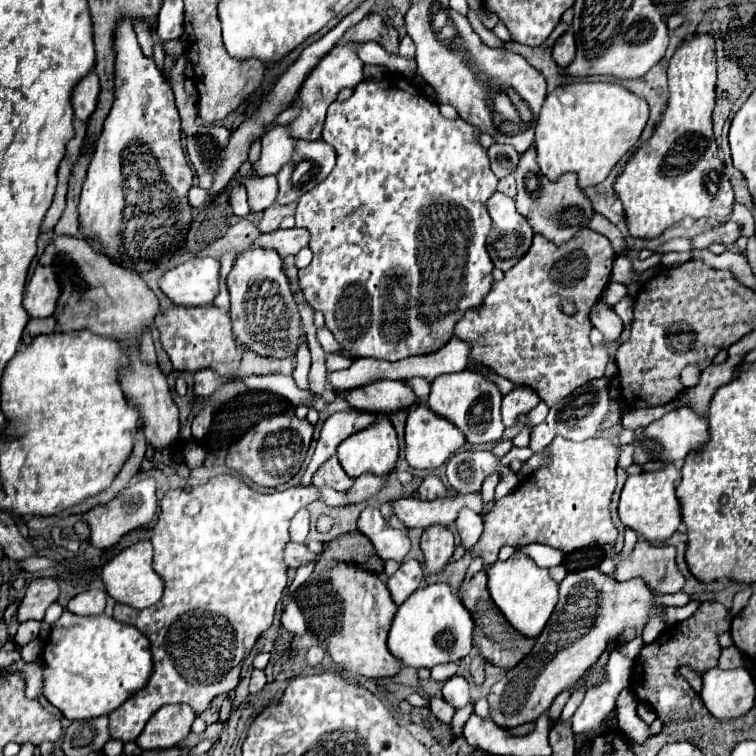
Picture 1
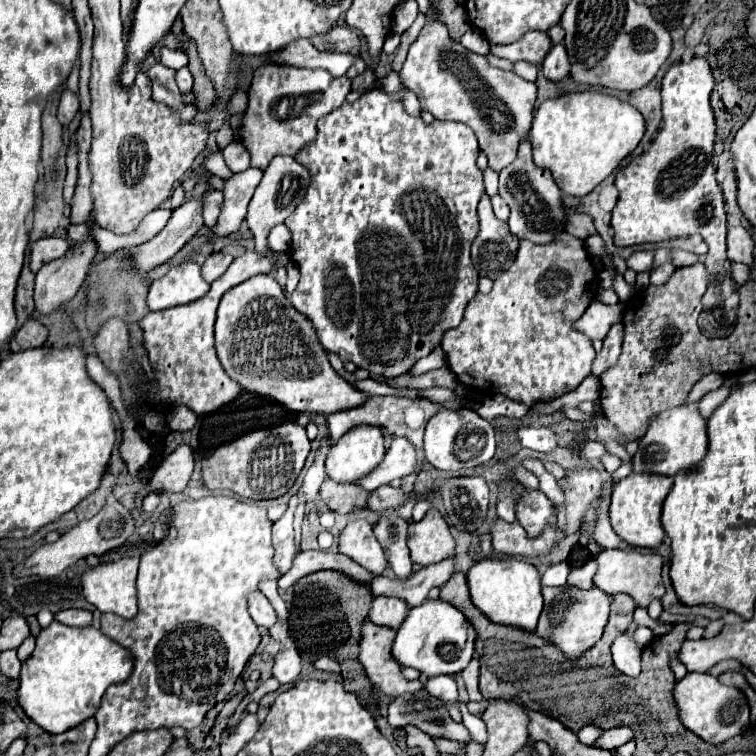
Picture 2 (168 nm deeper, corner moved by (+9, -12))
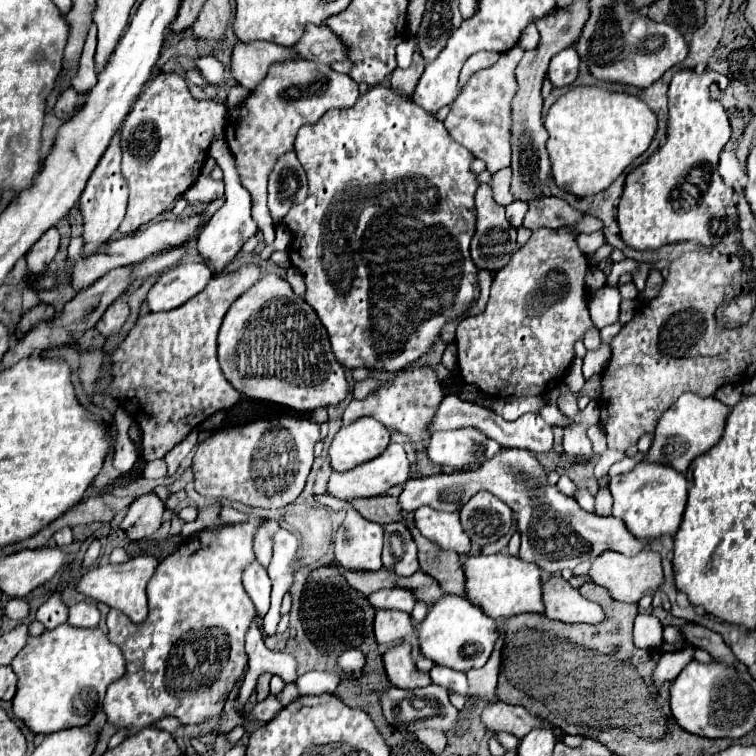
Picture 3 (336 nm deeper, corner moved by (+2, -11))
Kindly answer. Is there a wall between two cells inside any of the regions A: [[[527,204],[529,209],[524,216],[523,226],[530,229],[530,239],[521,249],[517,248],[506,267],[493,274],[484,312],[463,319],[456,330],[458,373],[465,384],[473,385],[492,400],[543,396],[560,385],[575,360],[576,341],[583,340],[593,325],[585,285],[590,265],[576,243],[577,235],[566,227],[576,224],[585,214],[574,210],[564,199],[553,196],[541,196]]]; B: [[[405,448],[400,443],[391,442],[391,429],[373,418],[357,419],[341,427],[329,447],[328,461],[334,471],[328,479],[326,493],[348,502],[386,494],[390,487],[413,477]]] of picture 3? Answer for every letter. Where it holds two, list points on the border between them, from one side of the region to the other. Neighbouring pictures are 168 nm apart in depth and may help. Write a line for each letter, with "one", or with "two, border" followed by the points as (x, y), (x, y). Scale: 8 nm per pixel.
A: two, border (565, 227), (563, 225), (555, 228), (540, 227), (531, 232)
B: two, border (391, 442), (373, 458), (349, 470), (334, 471)

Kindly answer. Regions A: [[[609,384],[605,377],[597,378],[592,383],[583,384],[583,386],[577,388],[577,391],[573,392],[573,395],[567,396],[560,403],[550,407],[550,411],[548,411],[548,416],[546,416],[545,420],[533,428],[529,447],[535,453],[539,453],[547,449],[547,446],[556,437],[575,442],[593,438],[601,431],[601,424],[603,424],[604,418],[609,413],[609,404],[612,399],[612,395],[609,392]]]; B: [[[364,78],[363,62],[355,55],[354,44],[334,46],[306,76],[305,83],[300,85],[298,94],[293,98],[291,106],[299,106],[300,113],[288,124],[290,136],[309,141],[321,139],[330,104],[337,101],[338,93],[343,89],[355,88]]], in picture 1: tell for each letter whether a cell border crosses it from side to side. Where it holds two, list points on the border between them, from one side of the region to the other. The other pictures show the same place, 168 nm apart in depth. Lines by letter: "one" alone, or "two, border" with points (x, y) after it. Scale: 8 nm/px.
A: one
B: one

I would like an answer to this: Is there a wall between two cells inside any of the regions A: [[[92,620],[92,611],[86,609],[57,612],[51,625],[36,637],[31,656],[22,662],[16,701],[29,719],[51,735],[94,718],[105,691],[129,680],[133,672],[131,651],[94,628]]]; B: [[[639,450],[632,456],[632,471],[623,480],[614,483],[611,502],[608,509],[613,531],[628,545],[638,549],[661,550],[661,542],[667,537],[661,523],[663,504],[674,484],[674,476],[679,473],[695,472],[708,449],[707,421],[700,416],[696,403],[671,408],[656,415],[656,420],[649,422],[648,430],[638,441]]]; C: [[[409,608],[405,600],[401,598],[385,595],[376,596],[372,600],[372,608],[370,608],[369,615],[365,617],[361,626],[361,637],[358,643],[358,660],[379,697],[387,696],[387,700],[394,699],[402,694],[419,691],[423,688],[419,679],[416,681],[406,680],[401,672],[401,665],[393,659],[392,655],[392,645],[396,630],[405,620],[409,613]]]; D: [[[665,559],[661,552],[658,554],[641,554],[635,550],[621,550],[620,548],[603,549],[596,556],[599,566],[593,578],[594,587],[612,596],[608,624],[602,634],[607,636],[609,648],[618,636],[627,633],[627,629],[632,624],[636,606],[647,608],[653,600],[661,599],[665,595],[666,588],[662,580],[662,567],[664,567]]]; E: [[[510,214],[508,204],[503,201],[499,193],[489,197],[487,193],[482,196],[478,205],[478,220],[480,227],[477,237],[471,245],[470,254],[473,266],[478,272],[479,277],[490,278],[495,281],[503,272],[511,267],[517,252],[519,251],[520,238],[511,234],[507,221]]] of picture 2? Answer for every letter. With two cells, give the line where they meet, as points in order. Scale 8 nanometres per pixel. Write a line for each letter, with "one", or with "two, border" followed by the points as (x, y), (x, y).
A: two, border (54, 619), (66, 625), (90, 625)
B: two, border (632, 471), (660, 473), (673, 477)
C: two, border (367, 617), (379, 625), (392, 627), (395, 631)
D: two, border (612, 597), (622, 592), (627, 594), (636, 605)
E: two, border (490, 197), (489, 201), (493, 212), (505, 221)

